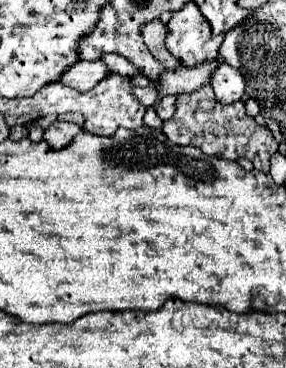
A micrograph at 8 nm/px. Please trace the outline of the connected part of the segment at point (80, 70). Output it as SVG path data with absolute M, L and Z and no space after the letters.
M101 60L95 62L75 62L75 66L69 66L67 72L59 76L59 82L65 86L71 86L79 92L89 92L109 70Z

